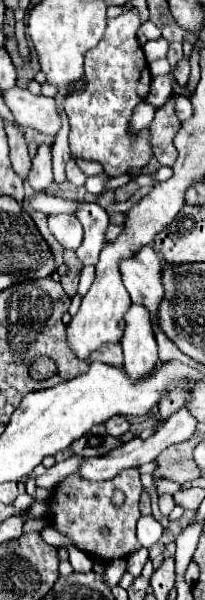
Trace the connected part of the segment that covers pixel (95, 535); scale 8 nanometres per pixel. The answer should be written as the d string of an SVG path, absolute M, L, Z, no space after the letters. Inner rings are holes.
M126 469L124 473L104 483L84 481L82 477L72 475L64 483L54 487L52 497L48 499L48 511L44 519L52 521L60 533L68 535L76 543L78 549L108 563L118 557L128 557L130 553L140 549L140 543L136 539L136 521L140 517L140 511L138 511L140 493L142 493L142 483L140 483L140 475L136 469L130 469L130 471ZM116 489L124 493L122 505L114 505L112 501L112 493ZM102 527L110 529L110 537L102 537L100 533Z

